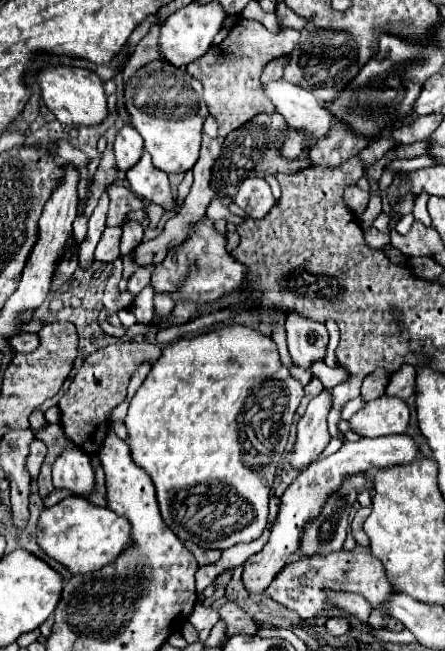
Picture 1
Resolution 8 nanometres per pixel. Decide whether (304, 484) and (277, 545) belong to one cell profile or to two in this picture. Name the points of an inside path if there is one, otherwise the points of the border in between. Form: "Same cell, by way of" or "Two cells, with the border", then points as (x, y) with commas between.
Same cell, by way of (288, 521)

